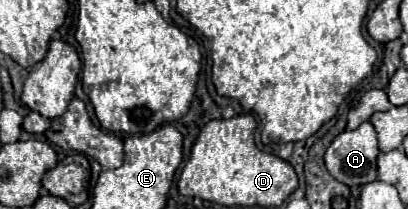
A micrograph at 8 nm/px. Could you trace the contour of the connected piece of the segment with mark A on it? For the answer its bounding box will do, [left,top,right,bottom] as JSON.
[325,122,379,186]

